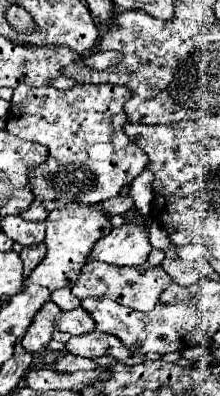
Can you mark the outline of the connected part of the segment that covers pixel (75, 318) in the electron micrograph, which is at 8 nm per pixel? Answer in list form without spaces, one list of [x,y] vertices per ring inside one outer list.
[[[74,308],[68,312],[60,312],[54,320],[54,328],[60,332],[78,336],[78,334],[86,334],[94,330],[94,322],[86,316],[86,312],[82,312],[82,308]]]

